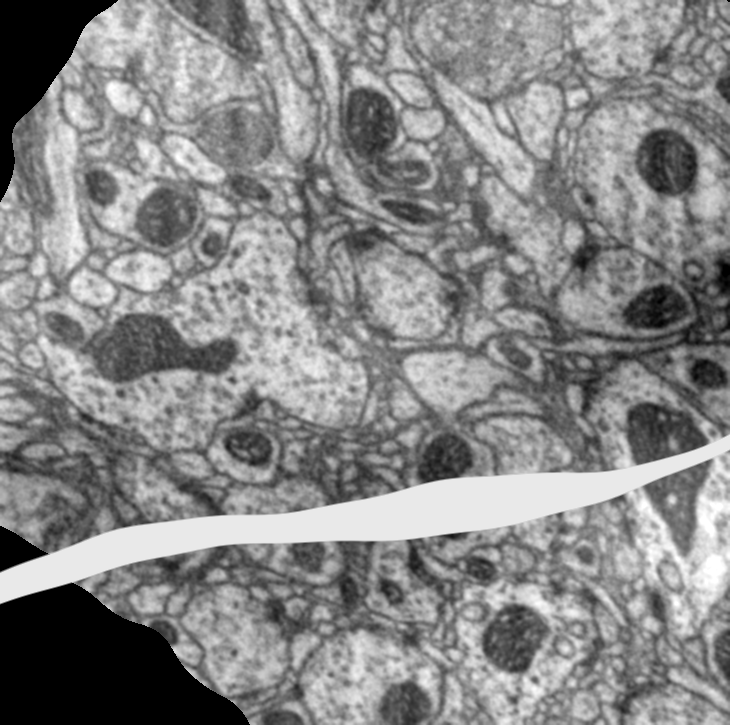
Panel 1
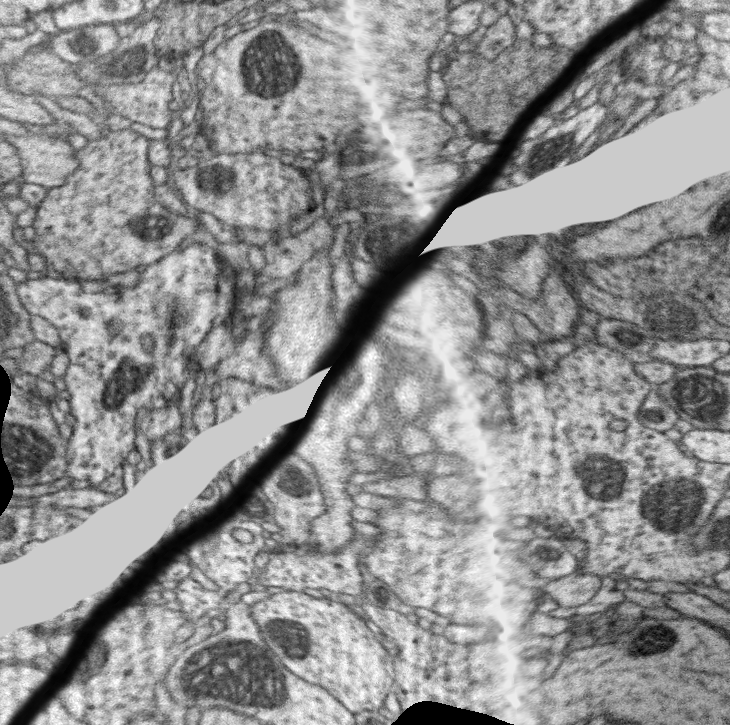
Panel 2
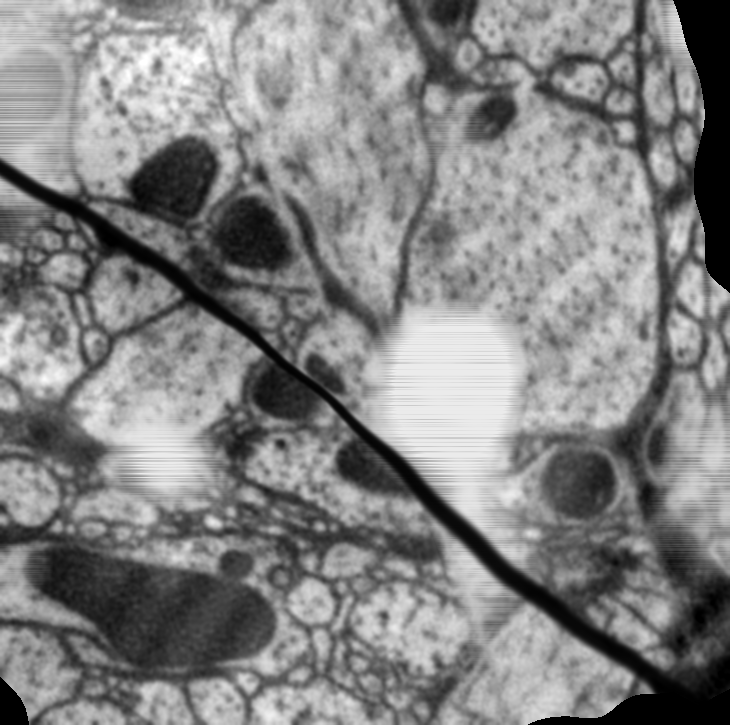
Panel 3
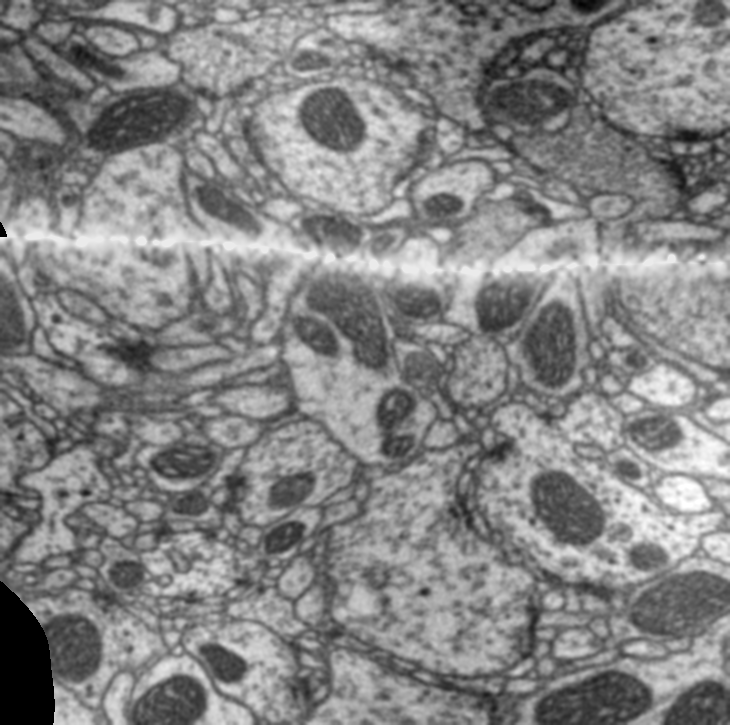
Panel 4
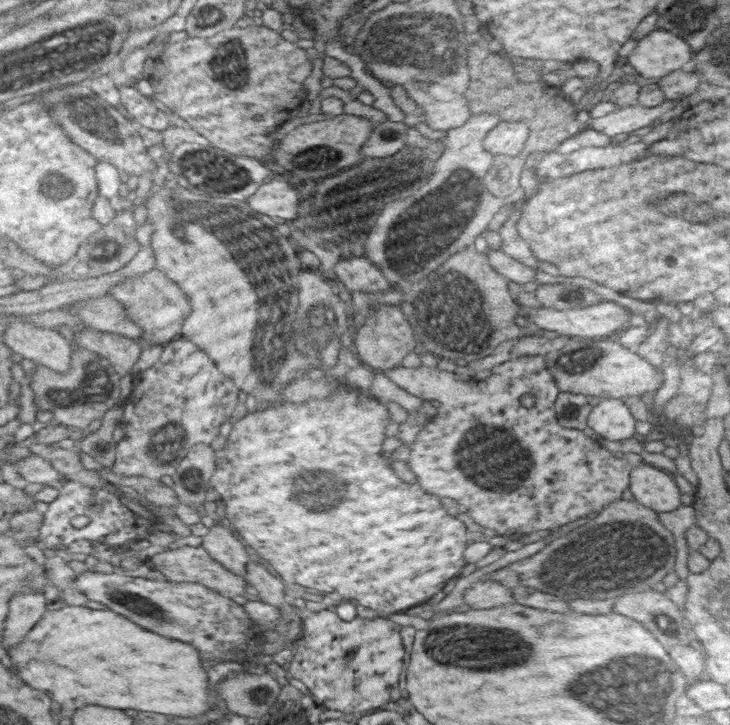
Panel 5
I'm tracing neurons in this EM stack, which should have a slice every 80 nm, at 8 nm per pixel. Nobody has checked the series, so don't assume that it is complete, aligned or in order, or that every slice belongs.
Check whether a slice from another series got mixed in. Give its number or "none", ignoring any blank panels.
3

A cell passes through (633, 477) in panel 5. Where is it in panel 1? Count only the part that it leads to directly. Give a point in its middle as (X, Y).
(91, 290)

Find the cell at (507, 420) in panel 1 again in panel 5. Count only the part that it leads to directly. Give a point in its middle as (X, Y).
(179, 401)

